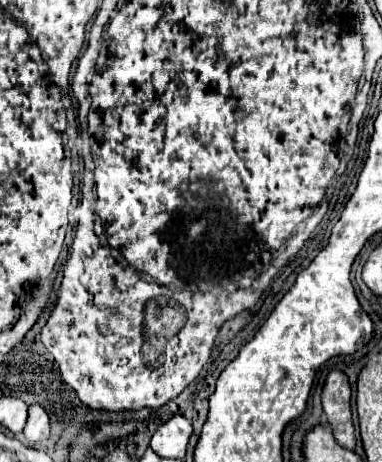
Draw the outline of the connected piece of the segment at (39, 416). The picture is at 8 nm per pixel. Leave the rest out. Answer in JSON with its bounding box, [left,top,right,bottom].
[23,403,51,443]

